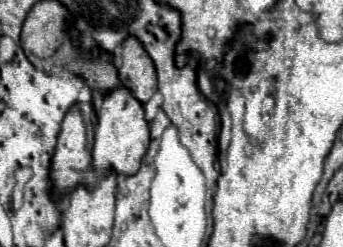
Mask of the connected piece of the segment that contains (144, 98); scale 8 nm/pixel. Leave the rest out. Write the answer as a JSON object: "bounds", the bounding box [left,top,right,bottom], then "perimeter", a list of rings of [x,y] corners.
{"bounds":[118,37,158,105],"perimeter":[[[130,37],[122,43],[122,53],[124,53],[124,61],[122,61],[122,67],[118,69],[120,83],[122,83],[122,87],[130,89],[130,93],[142,105],[146,105],[158,89],[154,63],[148,57],[148,53],[144,51],[144,47],[134,37]]]}

